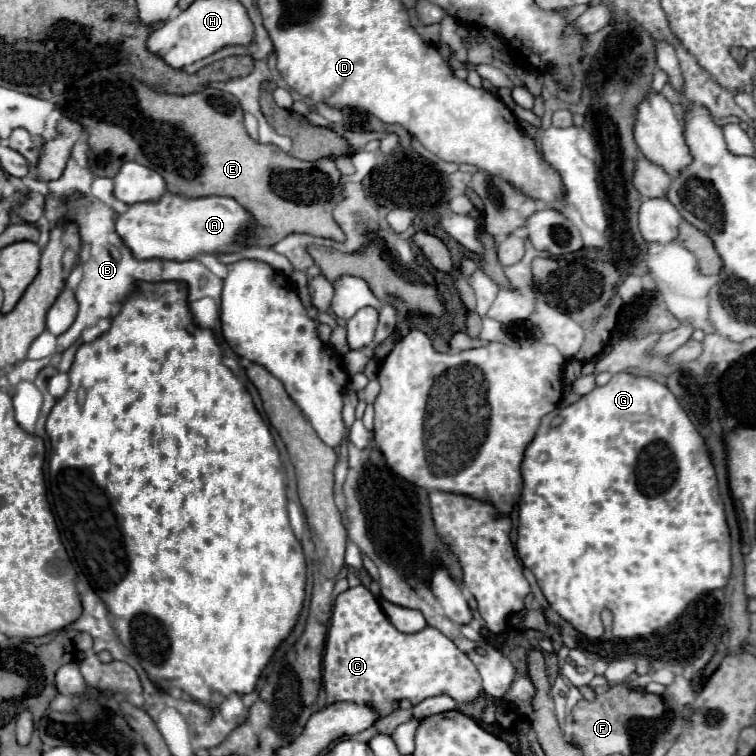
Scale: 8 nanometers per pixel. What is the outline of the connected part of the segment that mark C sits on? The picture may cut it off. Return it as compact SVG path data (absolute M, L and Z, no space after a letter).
M362 584L348 588L336 598L322 664L328 704L370 704L380 718L388 716L392 704L402 698L418 704L424 698L448 694L456 702L472 702L482 692L476 666L450 638L432 626L416 634L398 632L384 616L378 600Z

